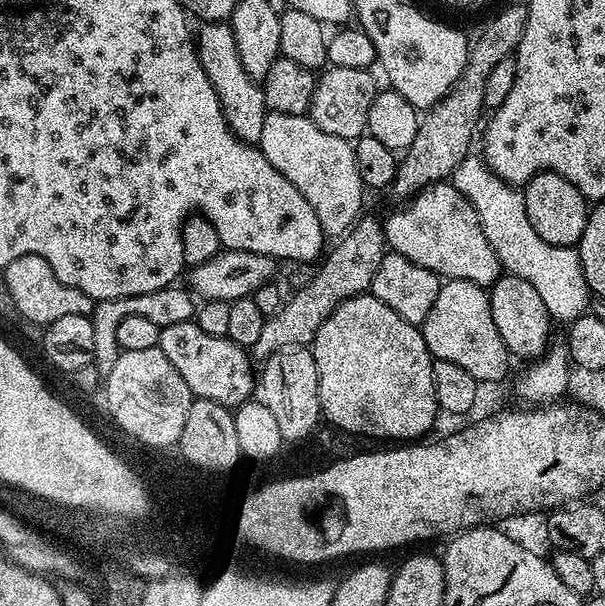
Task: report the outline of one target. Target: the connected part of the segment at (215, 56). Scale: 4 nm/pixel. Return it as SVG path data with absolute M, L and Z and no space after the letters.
M226 21L209 22L200 27L194 39L195 49L199 52L201 68L205 68L209 76L209 84L213 84L213 92L217 92L227 126L243 142L257 144L269 113L262 85L253 81L249 72L245 72L241 56L237 56L237 40L233 40L233 32Z

